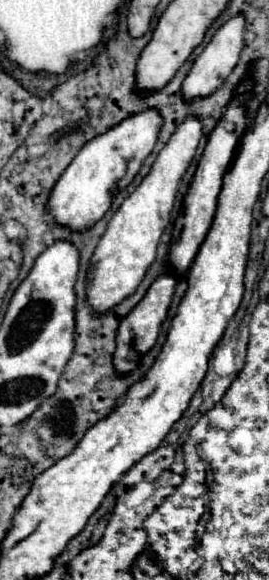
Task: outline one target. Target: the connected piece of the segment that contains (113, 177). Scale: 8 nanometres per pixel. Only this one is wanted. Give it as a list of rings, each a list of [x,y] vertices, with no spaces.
[[[146,111],[124,119],[120,125],[112,127],[104,135],[88,141],[60,175],[56,187],[52,187],[50,199],[46,203],[48,215],[52,215],[56,223],[68,227],[70,231],[88,231],[92,225],[96,225],[110,209],[112,197],[118,193],[118,189],[132,183],[140,165],[152,153],[160,127],[160,113]]]

